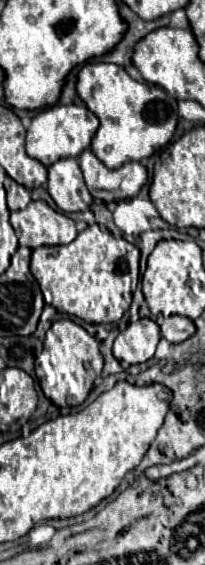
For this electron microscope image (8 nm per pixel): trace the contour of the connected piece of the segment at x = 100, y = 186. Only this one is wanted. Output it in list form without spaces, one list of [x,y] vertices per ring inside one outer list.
[[[89,148],[79,156],[79,164],[93,198],[106,204],[135,198],[147,182],[147,170],[139,162],[129,162],[117,169],[107,168],[103,162],[95,162],[95,154]]]

